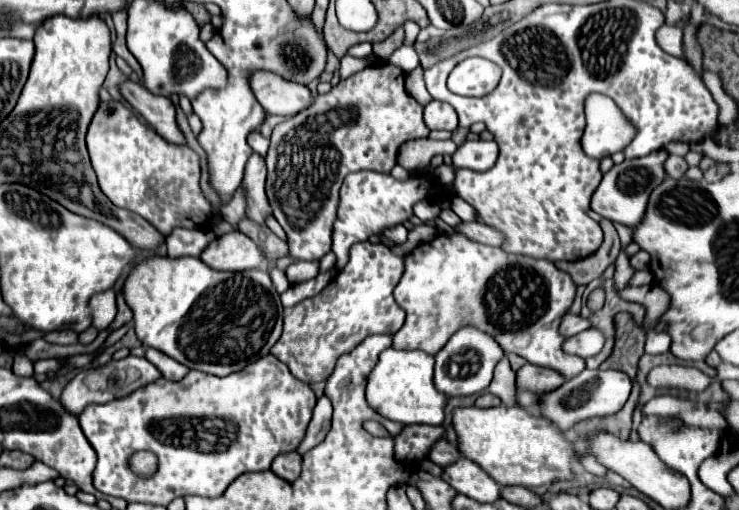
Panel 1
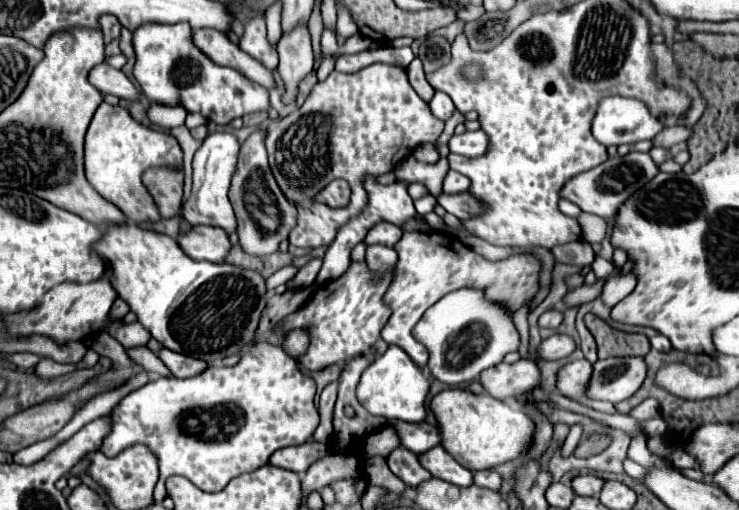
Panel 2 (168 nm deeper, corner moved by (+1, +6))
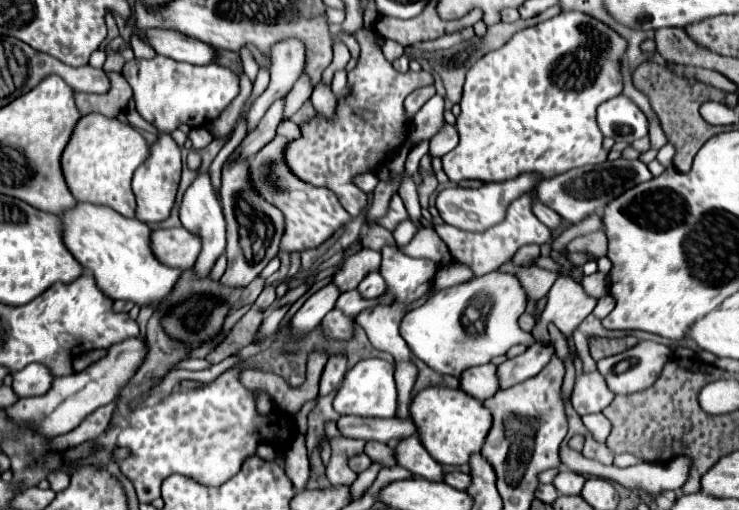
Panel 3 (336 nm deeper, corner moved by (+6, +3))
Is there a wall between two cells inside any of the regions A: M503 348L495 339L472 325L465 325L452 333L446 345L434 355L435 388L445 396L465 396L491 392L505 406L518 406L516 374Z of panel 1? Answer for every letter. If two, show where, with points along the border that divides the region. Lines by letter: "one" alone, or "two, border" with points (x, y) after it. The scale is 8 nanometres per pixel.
A: two, border (506, 356), (494, 367), (487, 390)

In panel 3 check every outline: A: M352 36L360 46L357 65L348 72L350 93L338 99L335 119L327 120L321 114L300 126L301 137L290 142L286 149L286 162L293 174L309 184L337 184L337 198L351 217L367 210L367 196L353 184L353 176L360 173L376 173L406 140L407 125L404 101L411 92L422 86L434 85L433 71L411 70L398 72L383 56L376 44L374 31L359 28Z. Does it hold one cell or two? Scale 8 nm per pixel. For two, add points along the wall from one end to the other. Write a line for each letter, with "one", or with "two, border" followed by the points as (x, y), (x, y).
A: one

